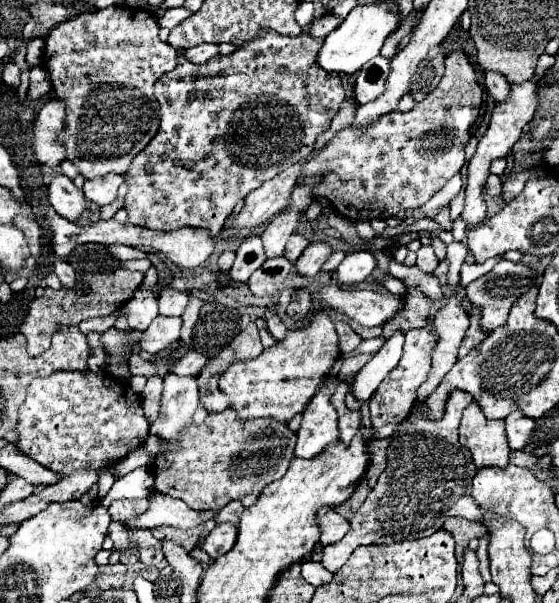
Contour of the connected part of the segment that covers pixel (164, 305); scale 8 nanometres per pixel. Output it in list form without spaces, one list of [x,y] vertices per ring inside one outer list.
[[[163,289],[159,293],[159,315],[183,315],[189,303],[189,295],[185,291]]]

